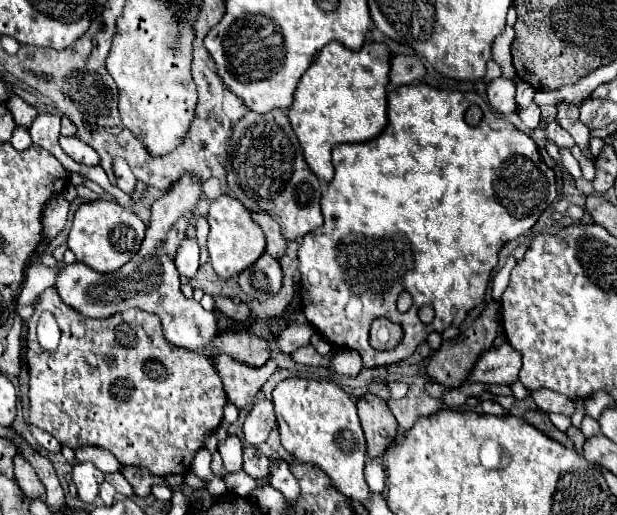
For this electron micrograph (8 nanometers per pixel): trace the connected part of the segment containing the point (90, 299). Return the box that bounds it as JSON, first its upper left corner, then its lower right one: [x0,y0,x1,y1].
[55,176,217,350]

